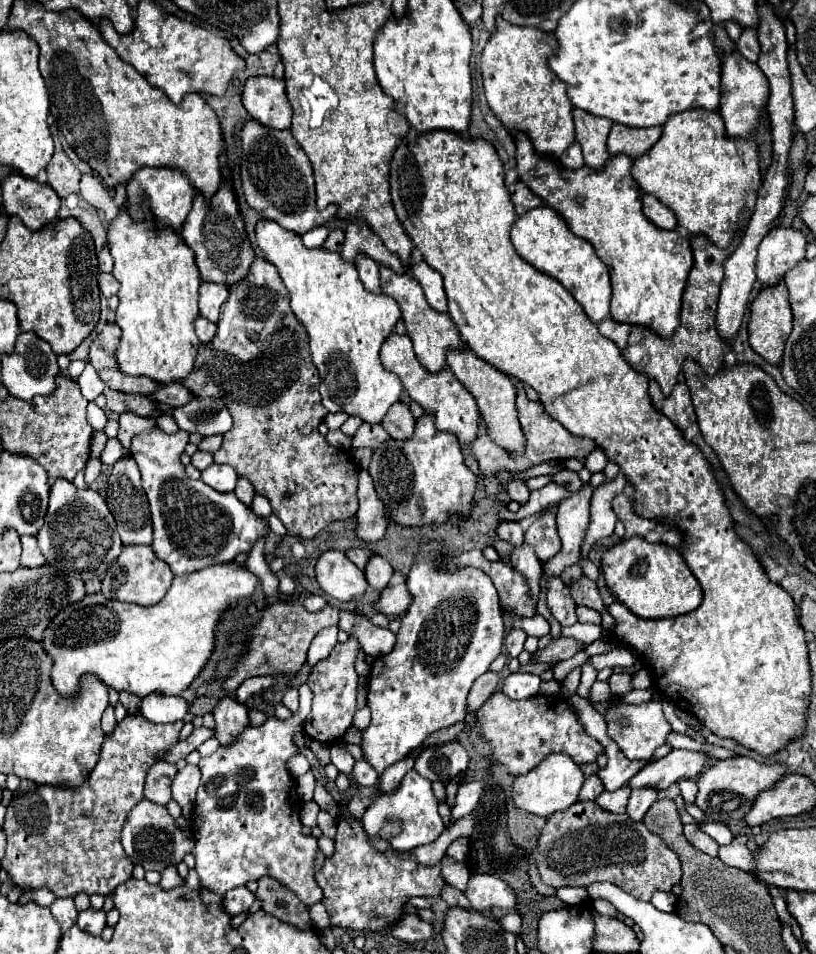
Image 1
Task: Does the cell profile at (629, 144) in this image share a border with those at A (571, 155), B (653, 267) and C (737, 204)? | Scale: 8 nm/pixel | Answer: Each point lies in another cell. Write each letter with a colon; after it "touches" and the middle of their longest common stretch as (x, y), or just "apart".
A: apart
B: touches (624, 155)
C: touches (652, 146)

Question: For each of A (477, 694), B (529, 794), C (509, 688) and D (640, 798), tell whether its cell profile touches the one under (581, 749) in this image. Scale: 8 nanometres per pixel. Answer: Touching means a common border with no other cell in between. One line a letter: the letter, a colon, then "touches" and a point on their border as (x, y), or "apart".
A: touches (485, 701)
B: touches (547, 757)
C: touches (517, 699)
D: apart

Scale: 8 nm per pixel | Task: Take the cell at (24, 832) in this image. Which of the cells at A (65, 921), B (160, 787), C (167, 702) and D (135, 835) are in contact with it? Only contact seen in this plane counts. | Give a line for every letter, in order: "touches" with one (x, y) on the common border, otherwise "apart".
A: touches (64, 897)
B: touches (146, 776)
C: touches (156, 722)
D: touches (122, 830)

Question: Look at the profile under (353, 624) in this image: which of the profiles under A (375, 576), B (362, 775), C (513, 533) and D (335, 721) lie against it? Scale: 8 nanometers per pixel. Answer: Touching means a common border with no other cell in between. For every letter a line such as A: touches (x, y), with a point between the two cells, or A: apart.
A: apart
B: apart
C: apart
D: touches (357, 640)

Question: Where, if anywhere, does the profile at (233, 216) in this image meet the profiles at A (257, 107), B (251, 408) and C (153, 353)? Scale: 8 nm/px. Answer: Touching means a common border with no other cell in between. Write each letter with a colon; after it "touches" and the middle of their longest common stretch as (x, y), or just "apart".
A: apart
B: touches (245, 275)
C: touches (193, 255)

